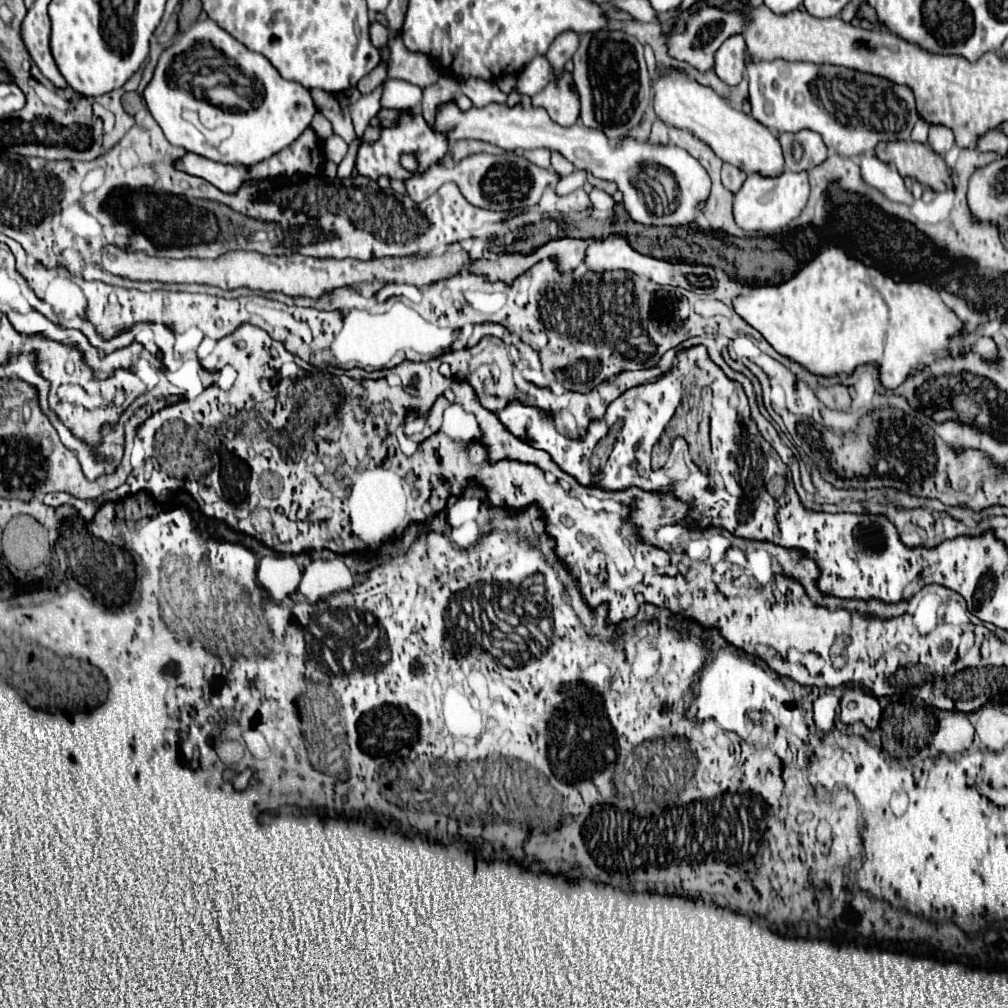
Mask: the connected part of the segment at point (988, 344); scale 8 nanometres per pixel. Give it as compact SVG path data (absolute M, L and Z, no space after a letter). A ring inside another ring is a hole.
M981 337L975 345L971 345L975 353L979 353L983 359L995 359L997 357L997 347L989 337Z

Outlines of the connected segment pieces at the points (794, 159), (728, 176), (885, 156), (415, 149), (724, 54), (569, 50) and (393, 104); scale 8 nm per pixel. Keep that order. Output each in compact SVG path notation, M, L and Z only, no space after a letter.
M801 129L797 133L779 133L777 139L789 171L809 171L827 157L827 147L821 141L821 135L809 129Z
M725 163L725 165L723 165L721 179L723 179L723 185L725 185L729 191L737 193L737 191L739 191L739 187L743 185L745 177L747 177L747 175L745 175L741 169L737 169L735 165L729 165L729 163Z
M913 141L879 143L877 157L885 163L893 163L903 177L915 177L921 185L933 191L945 191L953 187L953 173L929 145Z
M403 115L395 127L381 129L379 141L375 141L371 145L363 143L359 147L359 151L357 151L357 171L365 177L371 177L371 179L379 179L381 175L387 175L391 179L407 179L411 175L399 165L401 153L415 153L415 157L419 161L419 169L425 171L429 165L437 163L447 153L447 149L449 149L447 137L431 131L431 127L425 123L425 119L421 115L415 115L415 117Z
M735 33L733 37L725 39L723 45L717 49L715 73L729 85L737 85L745 73L743 57L745 57L745 39L741 37L741 33Z
M565 31L555 37L553 45L547 51L547 59L557 75L563 71L565 63L573 57L573 53L577 51L577 45L579 45L579 35L573 31Z
M385 79L385 93L381 105L387 109L417 109L421 105L421 89L407 81Z

